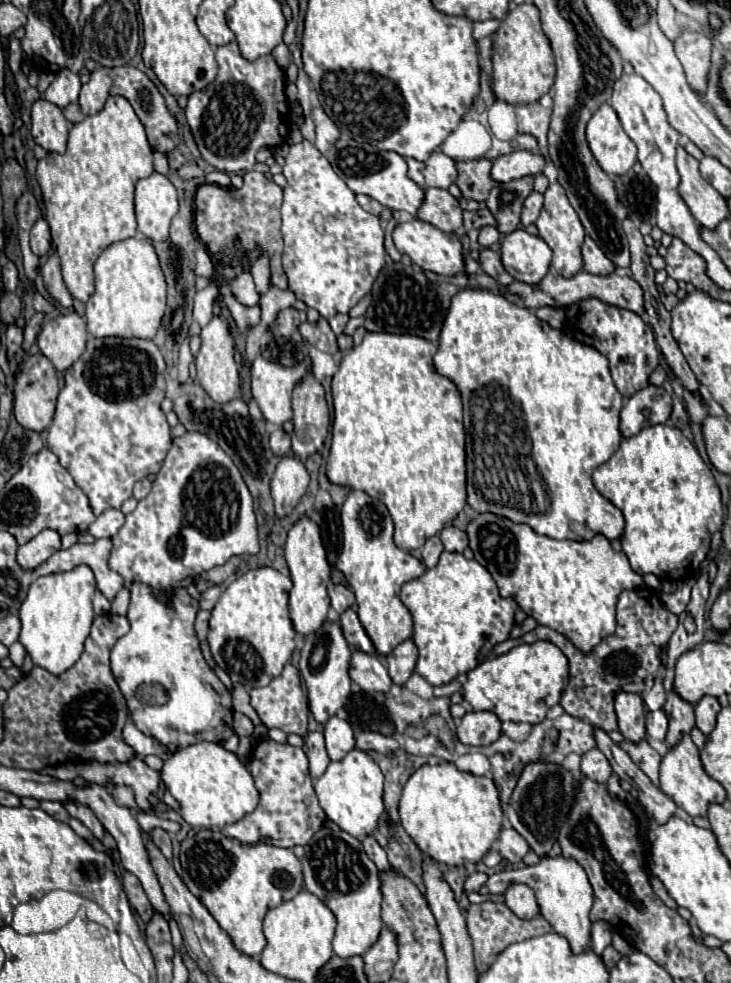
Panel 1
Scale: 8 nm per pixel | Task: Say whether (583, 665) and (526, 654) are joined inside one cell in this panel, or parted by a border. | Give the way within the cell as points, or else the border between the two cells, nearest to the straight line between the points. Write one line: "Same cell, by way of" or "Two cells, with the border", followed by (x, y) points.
Two cells, with the border (499, 656), (522, 644), (533, 644), (538, 640), (552, 642), (552, 644), (560, 648), (562, 654), (568, 659), (569, 676), (564, 690)

